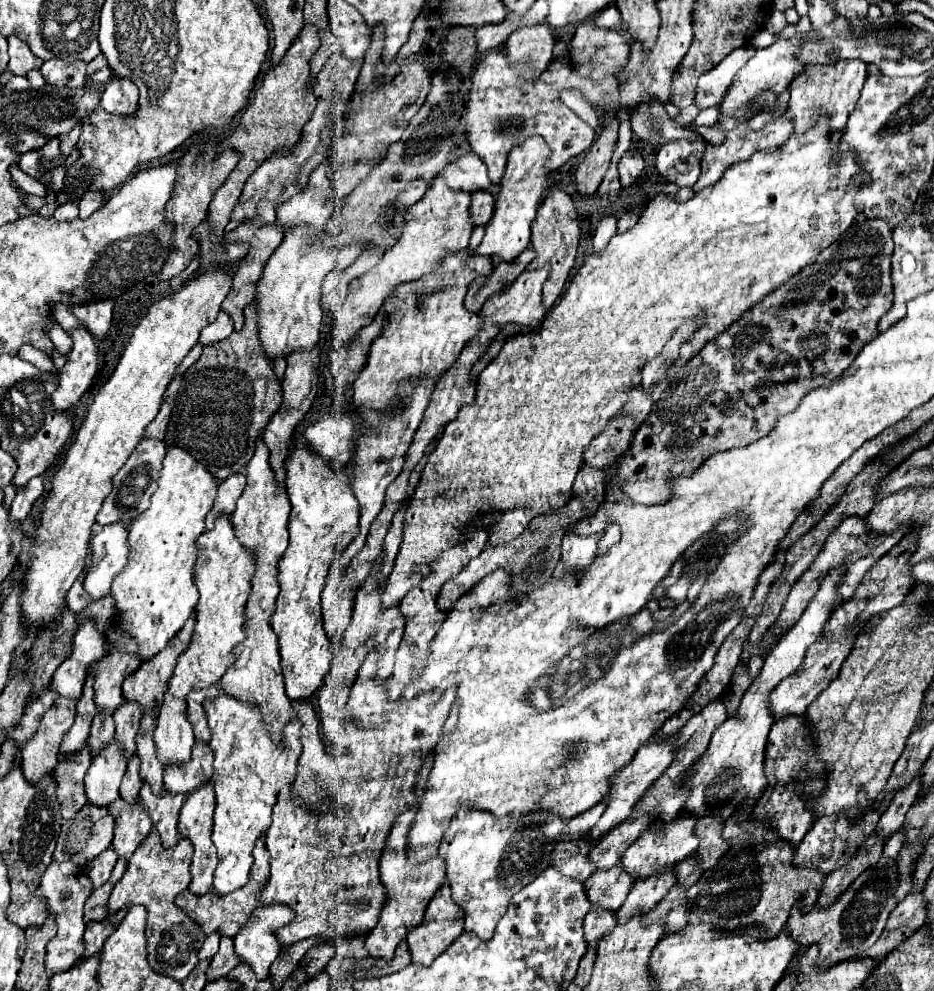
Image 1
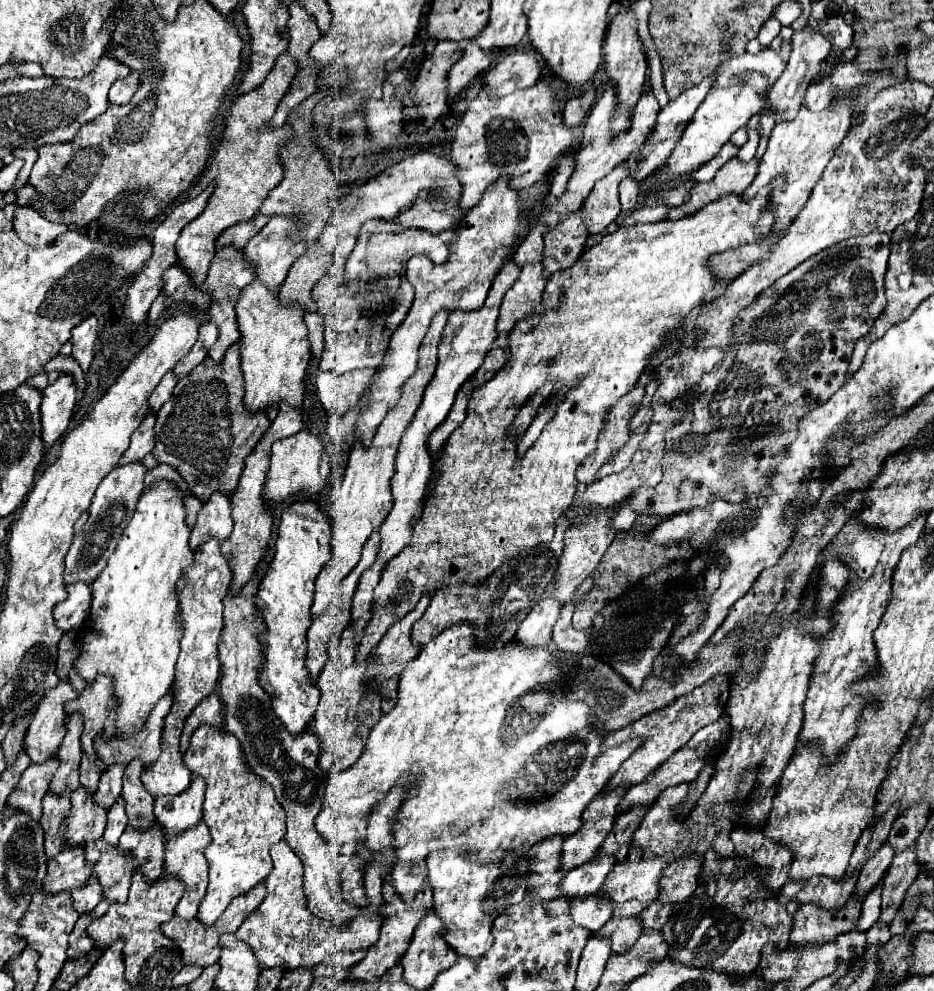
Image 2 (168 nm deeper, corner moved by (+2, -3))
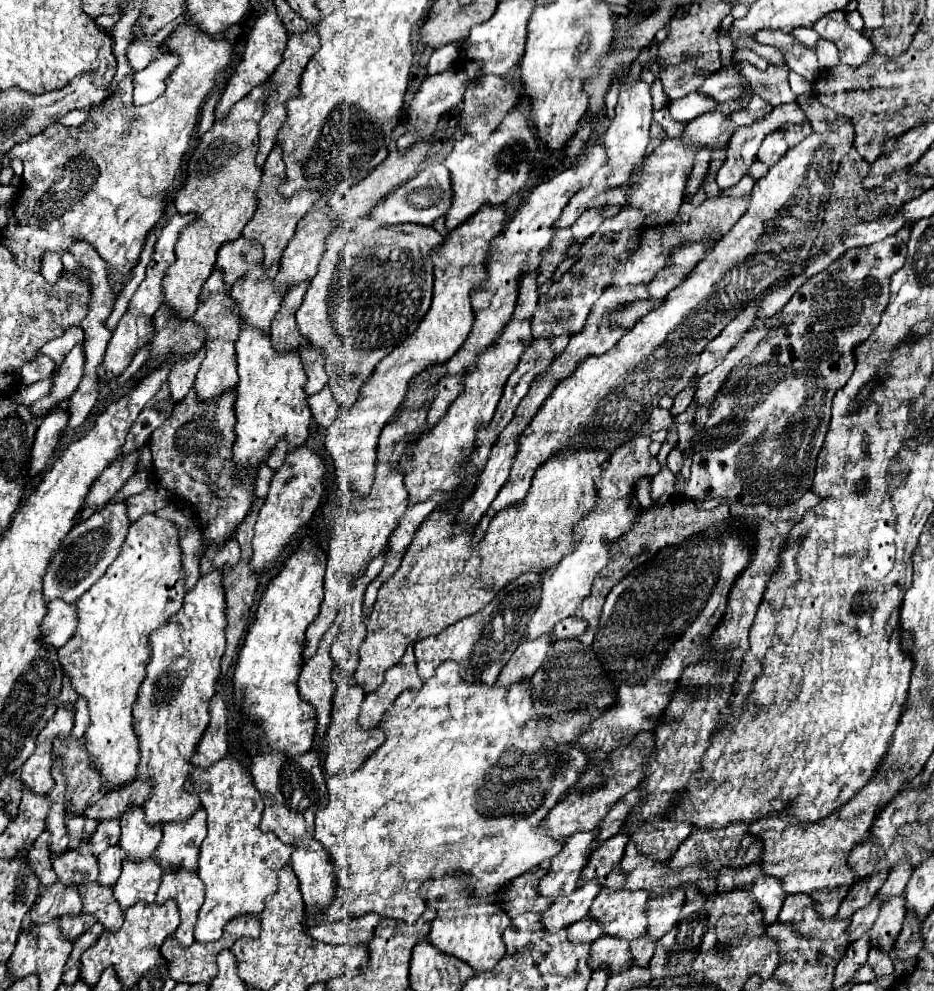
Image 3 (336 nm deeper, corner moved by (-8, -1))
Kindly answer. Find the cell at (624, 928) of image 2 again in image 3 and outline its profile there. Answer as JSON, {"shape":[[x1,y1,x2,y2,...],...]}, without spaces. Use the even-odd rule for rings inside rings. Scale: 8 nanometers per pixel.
{"shape":[[604,934,592,942,590,950,590,966,596,968,600,964,608,964,612,972,624,970,632,964,632,952,630,944,622,938,612,938,610,934]]}

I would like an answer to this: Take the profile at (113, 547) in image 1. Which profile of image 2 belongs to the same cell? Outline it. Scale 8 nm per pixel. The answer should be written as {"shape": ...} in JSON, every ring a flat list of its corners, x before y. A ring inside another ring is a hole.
{"shape":[[70,584,68,598,54,606,54,622,64,634,84,626,90,608,90,584]]}

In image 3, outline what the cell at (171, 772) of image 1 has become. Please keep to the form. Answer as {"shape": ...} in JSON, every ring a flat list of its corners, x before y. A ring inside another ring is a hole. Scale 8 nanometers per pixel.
{"shape":[[200,808,192,818,188,818,188,822,168,822,168,826,164,826,164,836,154,852,154,858,166,872,178,868,196,870,204,834,206,834,204,808]]}

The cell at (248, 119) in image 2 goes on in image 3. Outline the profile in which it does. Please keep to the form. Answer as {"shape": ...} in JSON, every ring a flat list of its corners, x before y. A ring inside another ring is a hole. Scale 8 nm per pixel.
{"shape":[[272,80,256,86,244,100,232,106,226,118,214,122,210,132,202,136,198,148,192,152,186,186,174,196,174,208,178,212,198,214,198,220,180,232,174,248,176,264,168,268,162,284,166,296,164,302,168,302,180,318,190,318,196,312,202,286,214,270,220,246,228,240,236,240,240,230,248,224,248,218,256,212,256,190,262,182,262,168,256,166,258,122,260,114,264,114,268,90,272,90]]}

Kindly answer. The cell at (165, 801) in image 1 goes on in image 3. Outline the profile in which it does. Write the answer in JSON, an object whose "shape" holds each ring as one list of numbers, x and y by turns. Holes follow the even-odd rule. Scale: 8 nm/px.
{"shape":[[148,858,148,862,122,862,122,874,114,886,114,896,122,908,130,908,132,904,146,900,154,902,156,890,162,882,164,870,156,858]]}

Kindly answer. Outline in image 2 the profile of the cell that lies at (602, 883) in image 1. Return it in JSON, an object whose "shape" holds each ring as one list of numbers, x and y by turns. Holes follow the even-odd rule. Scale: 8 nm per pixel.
{"shape":[[598,894,570,904,570,916,576,926,598,932,610,920,610,900,598,900]]}

